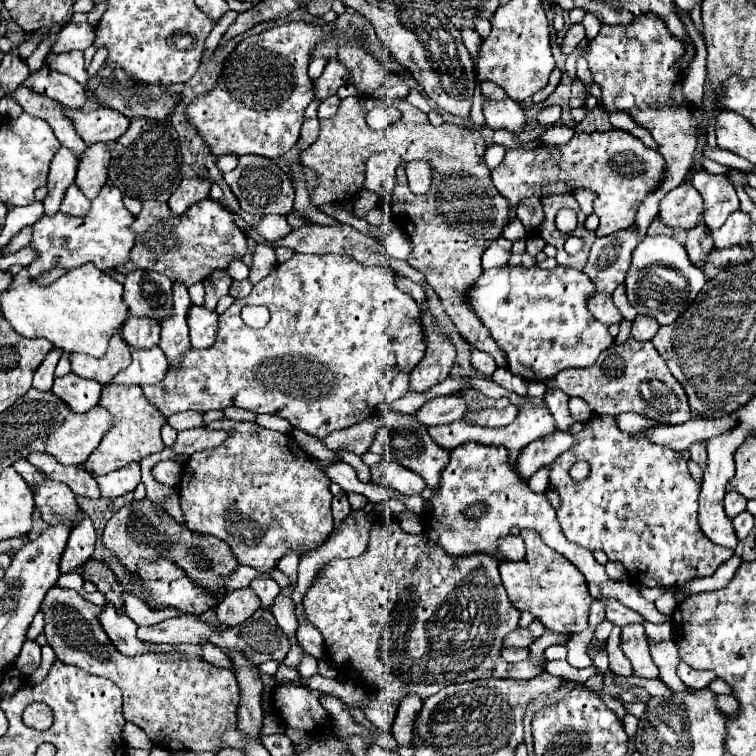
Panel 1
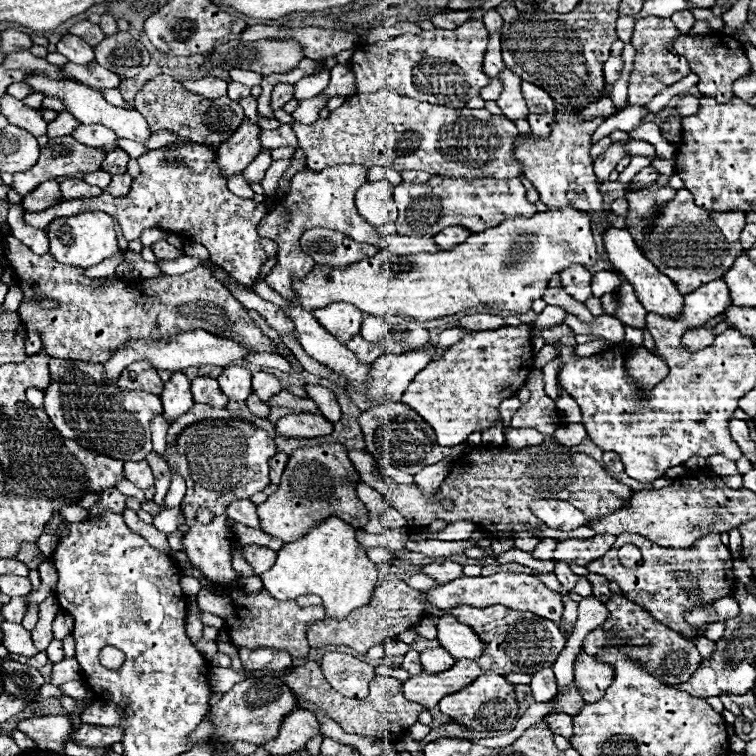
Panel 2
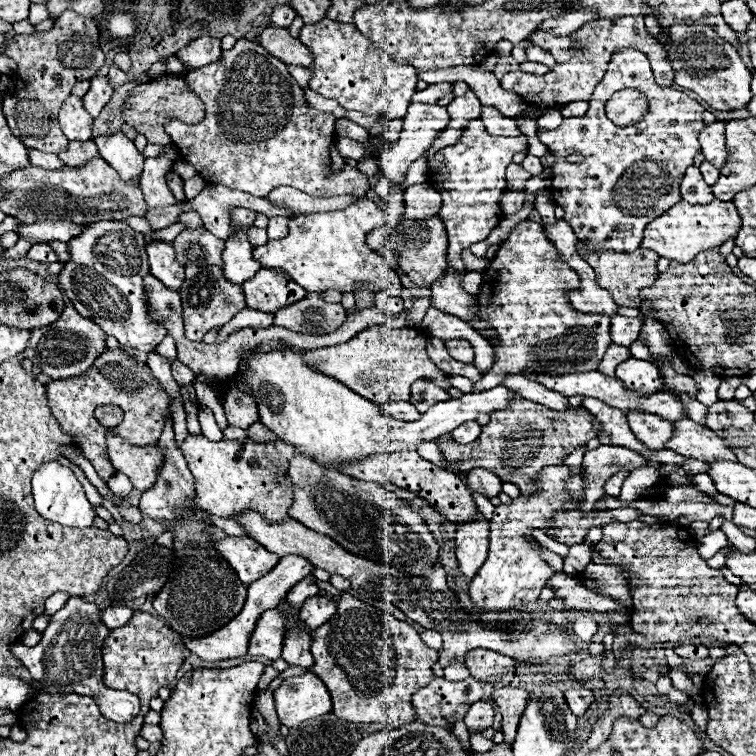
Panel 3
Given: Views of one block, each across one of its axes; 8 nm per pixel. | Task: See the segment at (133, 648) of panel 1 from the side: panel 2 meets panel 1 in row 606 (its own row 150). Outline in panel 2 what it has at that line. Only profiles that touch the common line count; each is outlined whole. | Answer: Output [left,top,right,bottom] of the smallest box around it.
[72,124,118,152]

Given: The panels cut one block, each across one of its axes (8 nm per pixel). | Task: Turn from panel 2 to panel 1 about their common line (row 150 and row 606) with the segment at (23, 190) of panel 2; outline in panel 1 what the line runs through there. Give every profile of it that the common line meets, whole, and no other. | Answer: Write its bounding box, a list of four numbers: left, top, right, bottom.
[42,588,240,752]

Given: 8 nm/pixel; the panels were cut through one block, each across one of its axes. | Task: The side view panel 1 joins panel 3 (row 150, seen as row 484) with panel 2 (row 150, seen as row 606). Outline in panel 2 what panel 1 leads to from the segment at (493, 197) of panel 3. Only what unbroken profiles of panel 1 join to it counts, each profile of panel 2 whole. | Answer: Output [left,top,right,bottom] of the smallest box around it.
[626,142,656,160]

